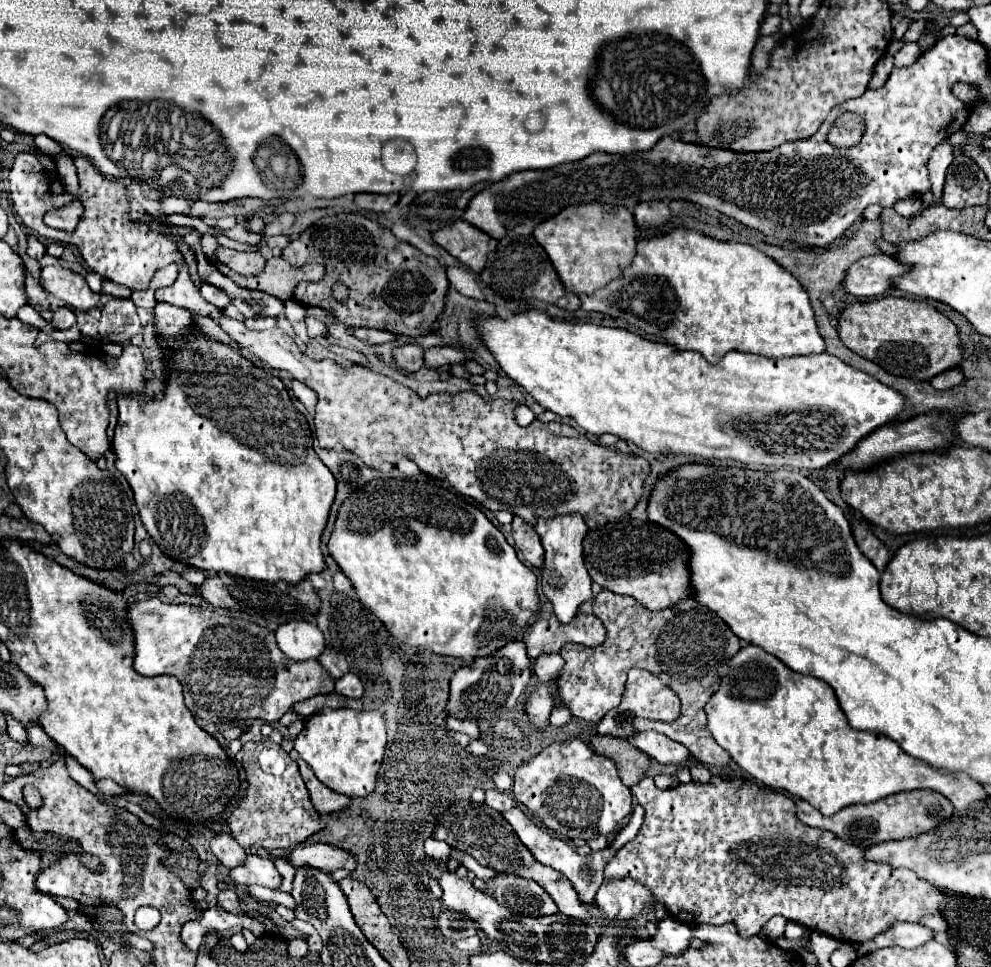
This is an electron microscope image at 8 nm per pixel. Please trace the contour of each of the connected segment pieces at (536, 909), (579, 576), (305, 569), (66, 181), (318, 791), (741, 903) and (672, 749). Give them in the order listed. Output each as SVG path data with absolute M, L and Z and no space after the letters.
M499 874L495 882L475 880L475 888L493 896L501 906L507 906L517 916L549 916L557 914L557 906L551 896L527 878L519 878L513 874Z
M569 514L565 518L551 518L537 522L535 530L541 536L545 548L545 564L541 570L543 592L551 600L557 620L569 624L577 616L581 604L593 598L593 590L591 590L593 582L583 562L583 538L587 536L587 524L579 514Z
M159 302L155 306L155 326L157 332L163 336L165 346L179 346L179 354L171 362L171 376L165 388L165 396L161 400L135 400L135 398L119 398L119 422L113 436L113 452L117 456L117 470L127 478L135 492L135 502L139 508L139 516L143 520L145 530L155 540L157 546L191 546L191 550L179 548L179 554L187 552L187 560L191 558L191 566L209 572L225 572L237 578L261 580L261 582L301 582L311 572L323 572L327 568L323 552L321 552L321 536L329 520L329 512L337 494L337 482L331 470L319 460L313 450L313 436L305 416L295 408L293 400L289 398L283 382L263 372L261 368L253 366L245 360L237 350L211 342L203 336L189 336L193 328L193 320L187 310L177 308L167 302Z
M59 154L55 158L55 164L57 164L57 172L59 172L59 178L63 182L63 188L69 192L69 190L77 190L79 188L79 180L77 180L77 172L75 172L75 166L73 166L73 158L67 156L67 154Z
M291 750L289 754L291 754L291 758L299 764L301 778L303 778L303 782L305 782L309 794L311 794L311 802L313 802L313 806L315 806L315 810L317 810L319 814L337 812L337 810L341 810L341 808L345 808L345 806L351 804L351 798L341 796L341 794L329 790L325 784L321 784L321 782L317 780L315 774L309 770L309 766L299 758L297 750Z
M713 776L709 780L709 784L701 786L695 782L689 784L679 784L677 788L669 788L669 790L659 790L653 782L653 778L643 778L639 784L631 786L633 796L637 798L637 802L645 808L645 822L639 830L639 834L635 836L635 840L627 842L617 854L615 858L607 864L605 870L605 880L623 880L623 878L631 878L639 884L643 884L655 898L655 902L663 904L667 908L667 912L687 924L725 924L725 922L735 922L737 930L743 938L751 938L755 934L759 934L759 930L765 926L765 922L775 916L781 914L791 922L799 922L801 926L809 928L809 930L817 930L823 934L829 934L841 942L855 942L855 944L863 944L867 940L873 940L877 934L887 932L895 922L921 922L923 916L929 914L943 914L947 910L947 906L951 902L959 902L959 896L949 896L939 892L933 884L923 882L917 878L915 872L911 870L893 870L887 864L877 864L877 862L869 862L863 856L863 848L855 846L855 844L847 844L841 838L837 838L833 832L823 832L823 830L815 830L805 826L803 822L797 820L795 816L795 802L791 798L787 798L781 792L775 792L771 788L765 786L757 786L753 782L747 780L737 780L737 778L721 778L721 776Z
M641 732L641 734L635 734L635 738L631 738L631 744L661 764L683 766L685 762L691 760L691 752L687 750L687 746L683 746L681 742L673 742L663 734Z

